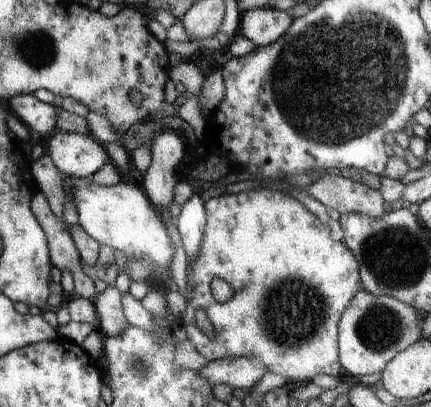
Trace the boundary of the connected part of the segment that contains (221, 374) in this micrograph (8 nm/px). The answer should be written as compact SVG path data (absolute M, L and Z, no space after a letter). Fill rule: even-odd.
M234 356L208 361L208 364L198 371L198 376L206 378L211 387L214 384L228 384L233 389L250 389L265 373L266 368L255 358Z

